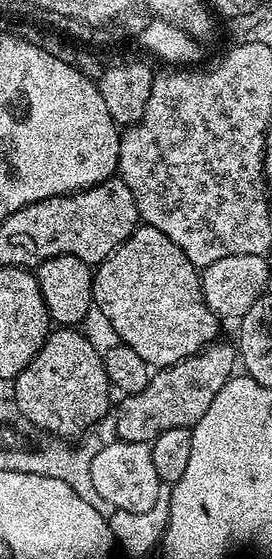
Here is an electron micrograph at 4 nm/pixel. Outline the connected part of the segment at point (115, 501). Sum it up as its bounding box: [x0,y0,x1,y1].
[91,440,162,515]

